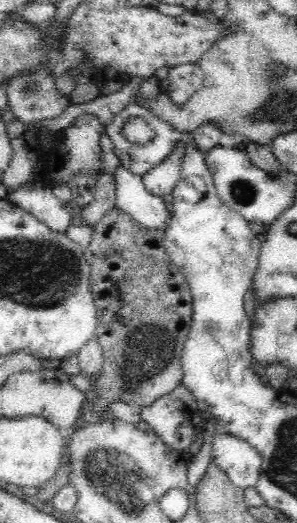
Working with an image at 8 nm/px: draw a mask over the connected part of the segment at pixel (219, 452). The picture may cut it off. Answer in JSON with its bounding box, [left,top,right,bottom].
[211,431,262,488]

